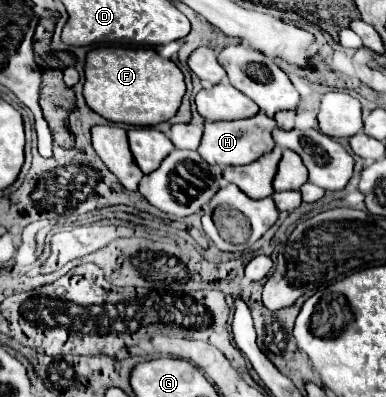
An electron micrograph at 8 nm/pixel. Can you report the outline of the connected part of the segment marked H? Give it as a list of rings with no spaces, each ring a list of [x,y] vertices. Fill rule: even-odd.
[[[258,112],[252,118],[244,120],[232,120],[232,122],[206,122],[206,130],[202,136],[202,144],[198,148],[198,154],[208,162],[208,164],[218,164],[222,168],[226,166],[242,166],[242,164],[252,164],[260,156],[272,152],[274,148],[274,138],[272,130],[276,128],[274,118],[264,116]]]

